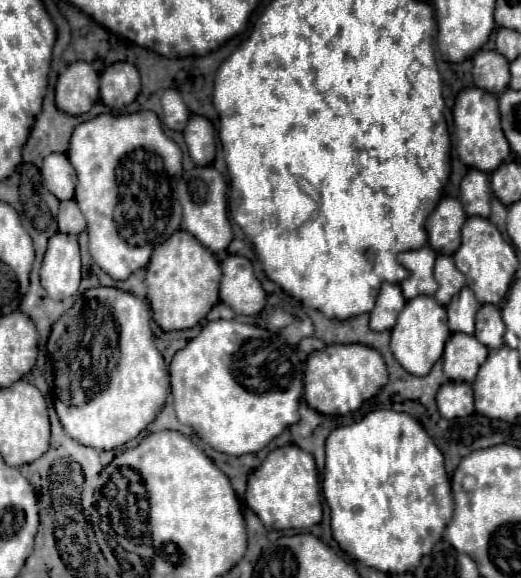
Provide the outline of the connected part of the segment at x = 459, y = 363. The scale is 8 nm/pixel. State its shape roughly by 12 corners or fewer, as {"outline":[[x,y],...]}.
{"outline":[[452,333],[442,355],[450,381],[472,383],[488,349]]}

